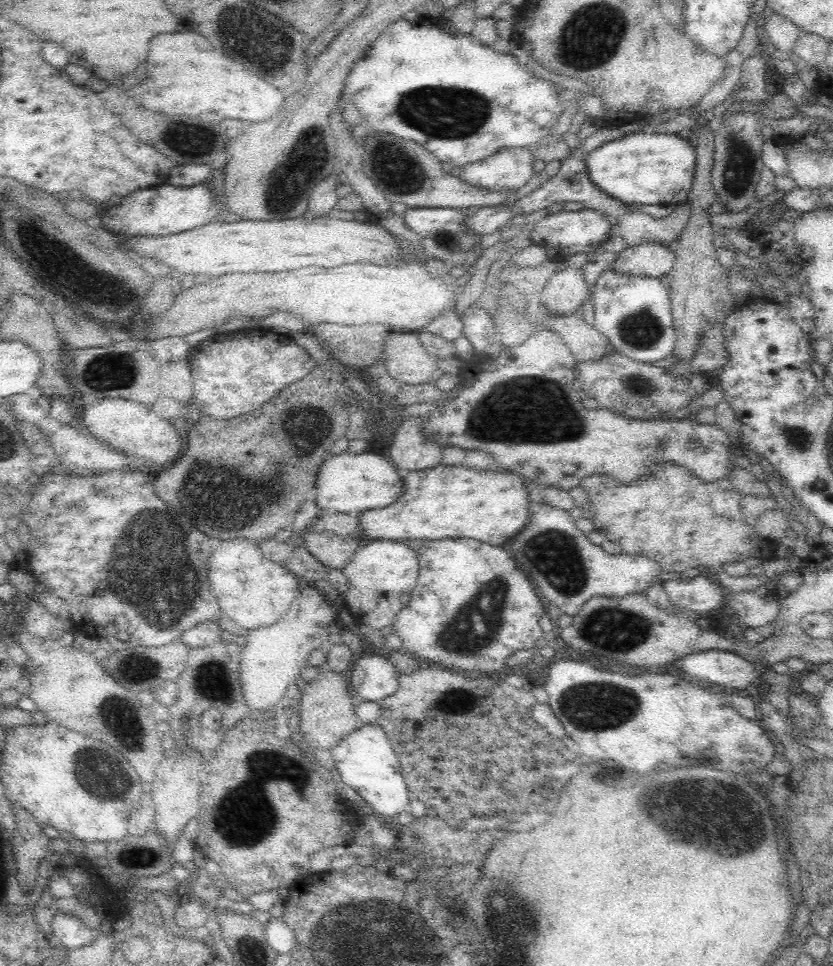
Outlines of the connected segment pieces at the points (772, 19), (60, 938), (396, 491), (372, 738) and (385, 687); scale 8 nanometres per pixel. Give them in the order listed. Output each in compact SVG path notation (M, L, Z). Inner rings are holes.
M772 13L764 24L769 44L774 54L788 57L794 50L801 29L782 14Z
M61 911L53 916L51 927L56 942L62 943L69 950L90 944L97 934L97 931L88 929L74 913Z
M349 451L328 454L328 458L318 466L312 498L320 512L356 514L382 508L392 504L402 494L402 480L396 474L396 466L388 462L384 455L364 451L361 454Z
M372 723L364 724L356 729L356 732L347 734L333 749L334 766L336 774L342 776L342 782L352 787L356 793L374 809L374 816L405 820L409 808L410 791L404 782L403 774L400 774L398 757L394 754L391 742L388 742L384 730L380 725Z
M369 653L358 658L347 673L354 697L376 702L390 696L398 688L399 672L383 655Z

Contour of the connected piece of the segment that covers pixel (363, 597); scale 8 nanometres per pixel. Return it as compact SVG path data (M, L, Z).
M388 540L363 541L359 546L352 559L346 564L342 572L348 582L348 589L343 595L344 606L346 606L349 614L354 622L358 625L366 625L378 630L384 629L386 626L392 626L394 618L398 616L398 612L408 606L410 596L416 586L418 580L418 558L416 554L402 542L388 542Z

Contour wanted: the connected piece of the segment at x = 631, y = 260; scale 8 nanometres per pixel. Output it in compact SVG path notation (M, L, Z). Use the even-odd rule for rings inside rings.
M644 242L628 245L612 262L620 274L640 277L661 278L668 275L675 265L676 254L663 242Z

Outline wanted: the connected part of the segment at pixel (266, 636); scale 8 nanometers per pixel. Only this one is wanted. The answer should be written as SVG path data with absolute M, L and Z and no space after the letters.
M312 584L299 593L290 608L276 624L260 626L250 630L241 648L240 654L240 687L242 697L250 711L270 711L276 708L282 696L299 675L310 666L308 658L317 649L325 648L329 633L328 624L334 622L337 608L329 600L324 599L325 593L318 592Z

